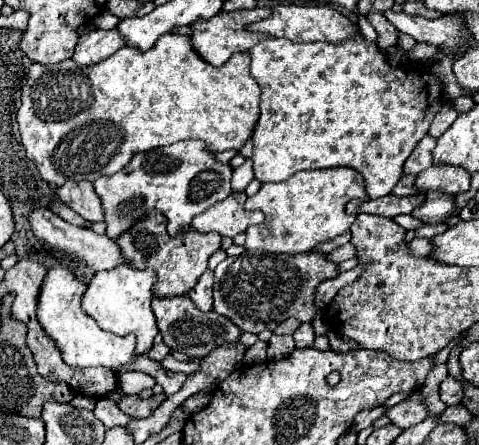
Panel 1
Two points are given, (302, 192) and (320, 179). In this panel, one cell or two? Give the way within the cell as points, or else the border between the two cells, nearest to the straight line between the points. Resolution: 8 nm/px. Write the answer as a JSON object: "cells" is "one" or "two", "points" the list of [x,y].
{"cells":"one","points":[[309,197]]}

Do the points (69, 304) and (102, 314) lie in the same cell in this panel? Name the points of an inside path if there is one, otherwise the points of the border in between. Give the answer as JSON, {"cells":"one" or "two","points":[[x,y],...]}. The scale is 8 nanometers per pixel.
{"cells":"two","points":[[86,284],[86,289],[84,289],[80,297],[83,312],[91,316],[101,328],[109,332],[119,336],[133,333],[136,336]]}

